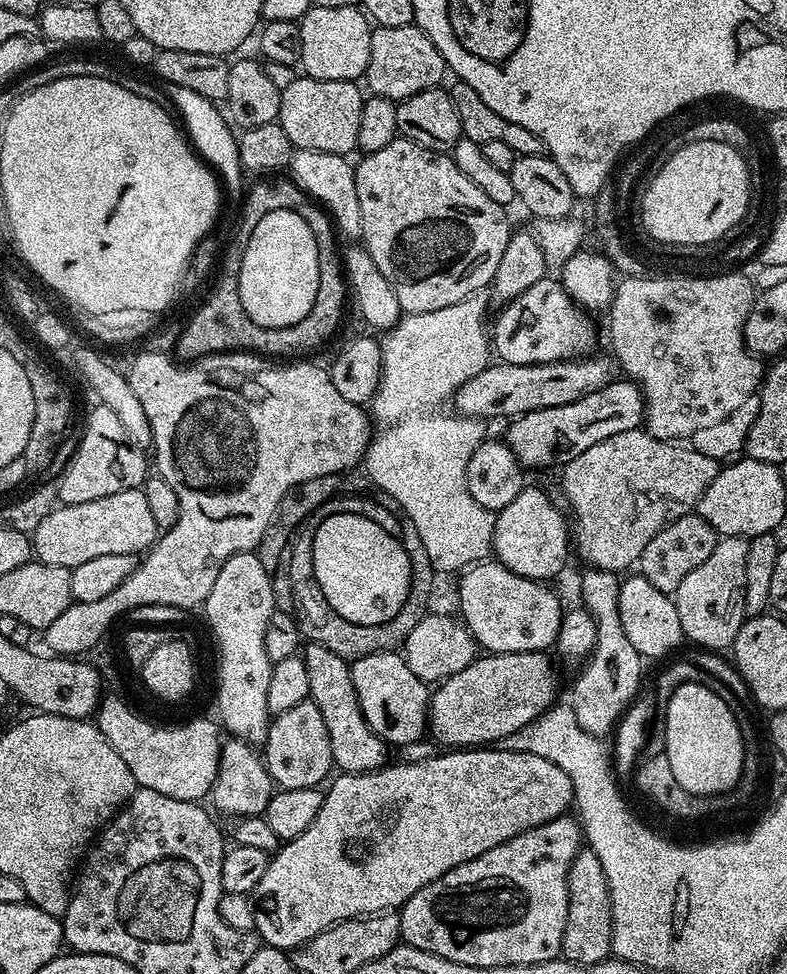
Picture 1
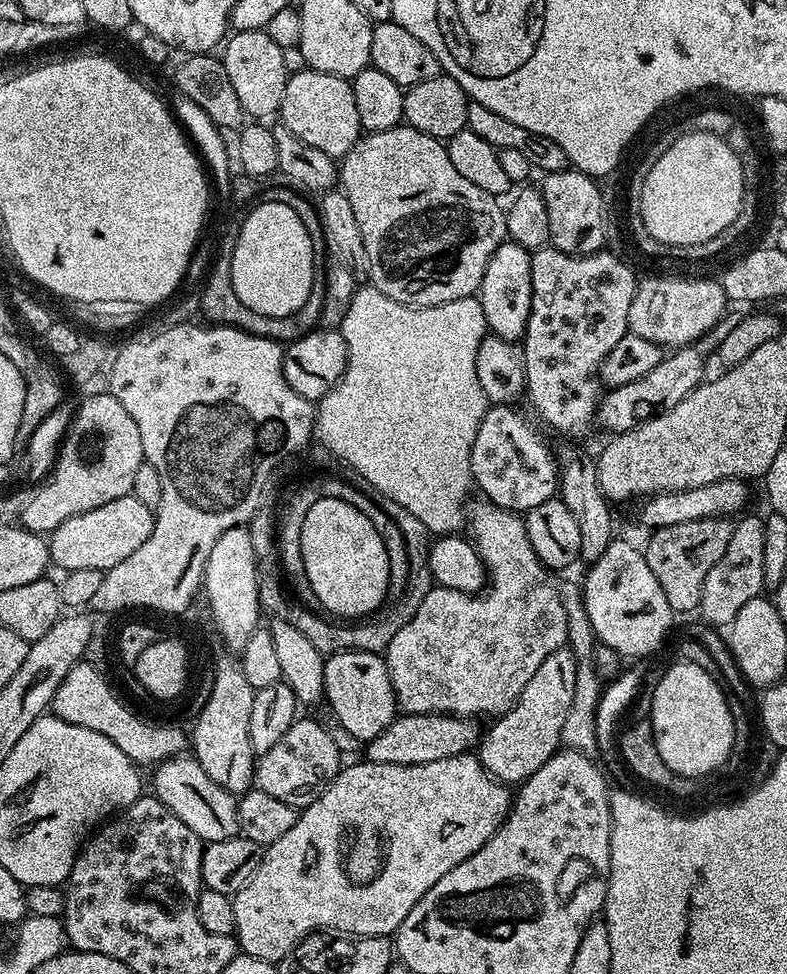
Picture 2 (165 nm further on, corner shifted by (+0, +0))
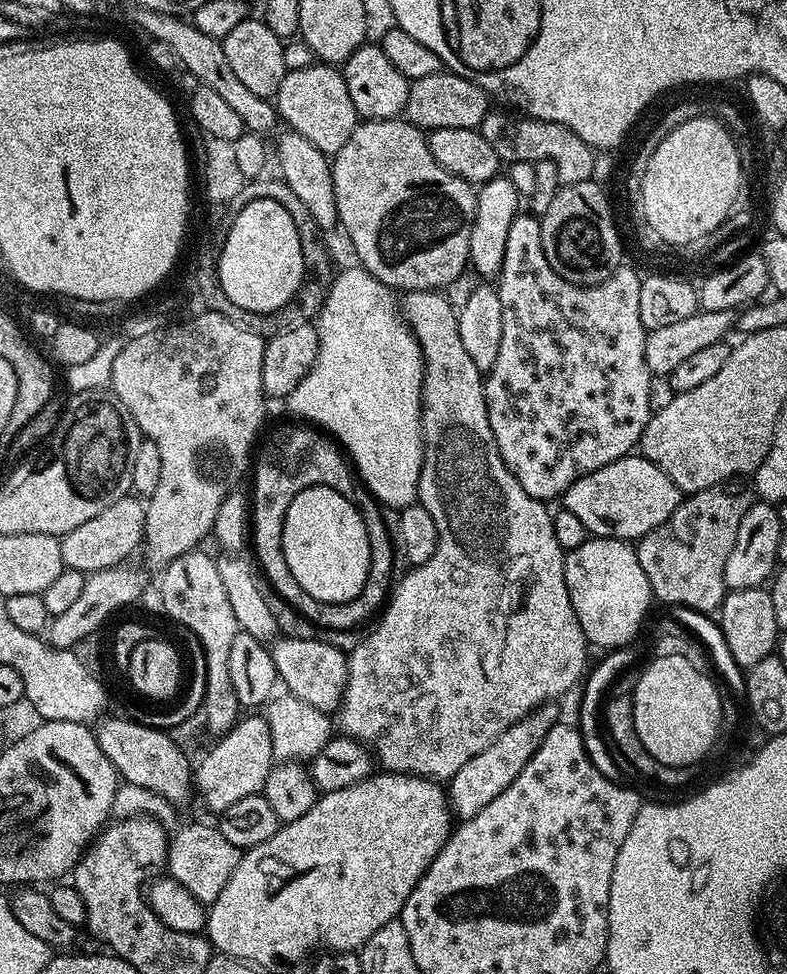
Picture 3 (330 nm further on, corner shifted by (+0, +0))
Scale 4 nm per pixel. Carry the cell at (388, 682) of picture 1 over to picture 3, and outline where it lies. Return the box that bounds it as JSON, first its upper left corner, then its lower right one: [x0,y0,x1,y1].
[271,637,348,714]

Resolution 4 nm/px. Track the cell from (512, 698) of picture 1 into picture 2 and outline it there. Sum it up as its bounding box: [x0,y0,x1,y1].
[367,713,480,765]

